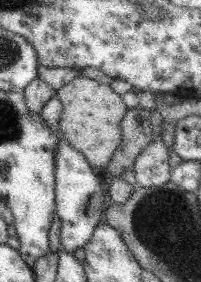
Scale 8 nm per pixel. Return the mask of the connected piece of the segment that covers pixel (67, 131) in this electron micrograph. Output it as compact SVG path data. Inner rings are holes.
M77 76L71 83L65 84L56 91L56 99L61 103L62 113L58 122L60 133L67 139L66 143L76 151L79 151L91 168L105 168L111 162L115 151L122 143L121 123L123 117L129 111L120 95L111 89L109 84L102 84L87 77Z

